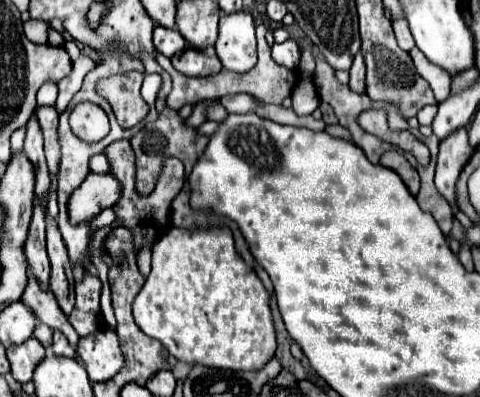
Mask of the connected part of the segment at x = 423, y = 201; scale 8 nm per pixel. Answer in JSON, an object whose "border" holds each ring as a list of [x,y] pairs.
{"border":[[[409,157],[409,161],[419,171],[419,177],[421,177],[421,189],[417,193],[417,203],[423,207],[423,211],[429,211],[433,215],[433,219],[437,221],[441,231],[447,235],[451,231],[451,223],[453,223],[449,203],[437,193],[435,185],[423,185],[423,165],[419,165],[415,161],[415,157]]]}

